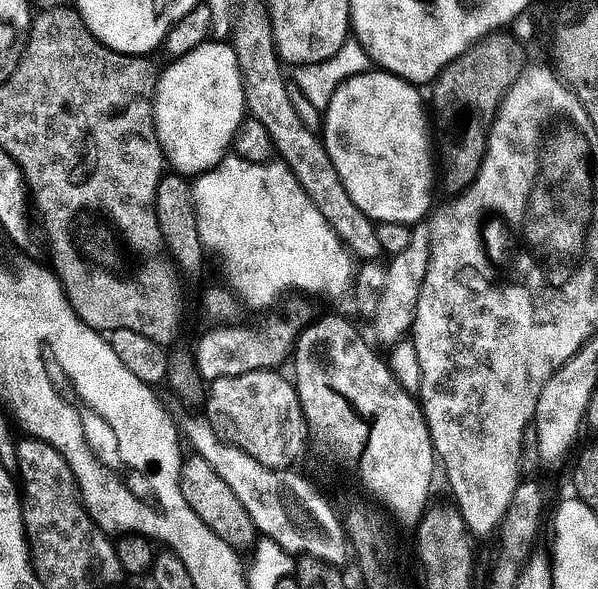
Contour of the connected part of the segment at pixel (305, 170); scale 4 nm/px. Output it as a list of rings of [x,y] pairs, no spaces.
[[[234,27],[232,46],[238,55],[239,70],[243,75],[244,102],[249,116],[262,123],[266,131],[270,132],[277,156],[295,175],[299,185],[322,211],[323,217],[339,235],[340,241],[347,246],[349,252],[365,262],[379,260],[384,252],[378,241],[375,222],[372,222],[350,198],[350,193],[346,191],[345,184],[342,183],[323,140],[312,133],[314,131],[305,124],[295,107],[293,94],[290,95],[284,79],[286,71],[276,49],[273,29],[268,31],[268,37],[252,37],[252,41],[244,41],[244,37],[240,37],[240,30]]]

